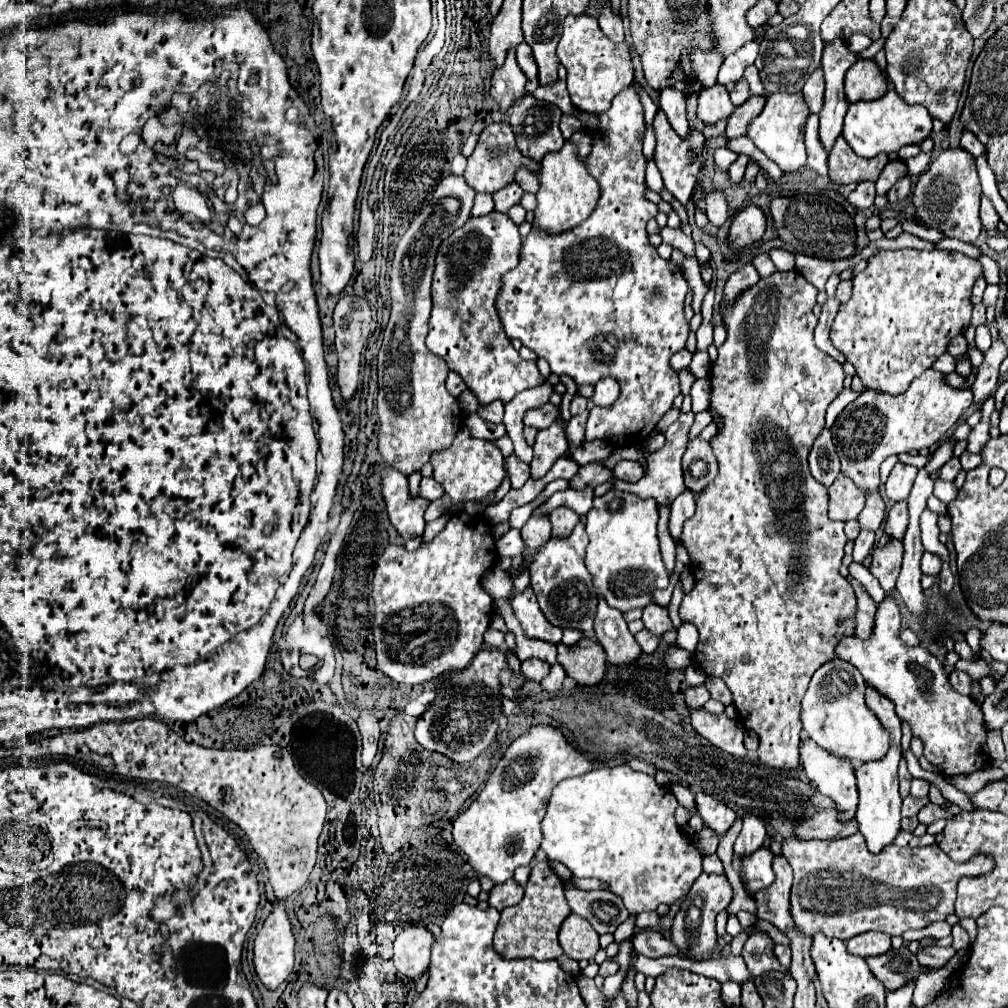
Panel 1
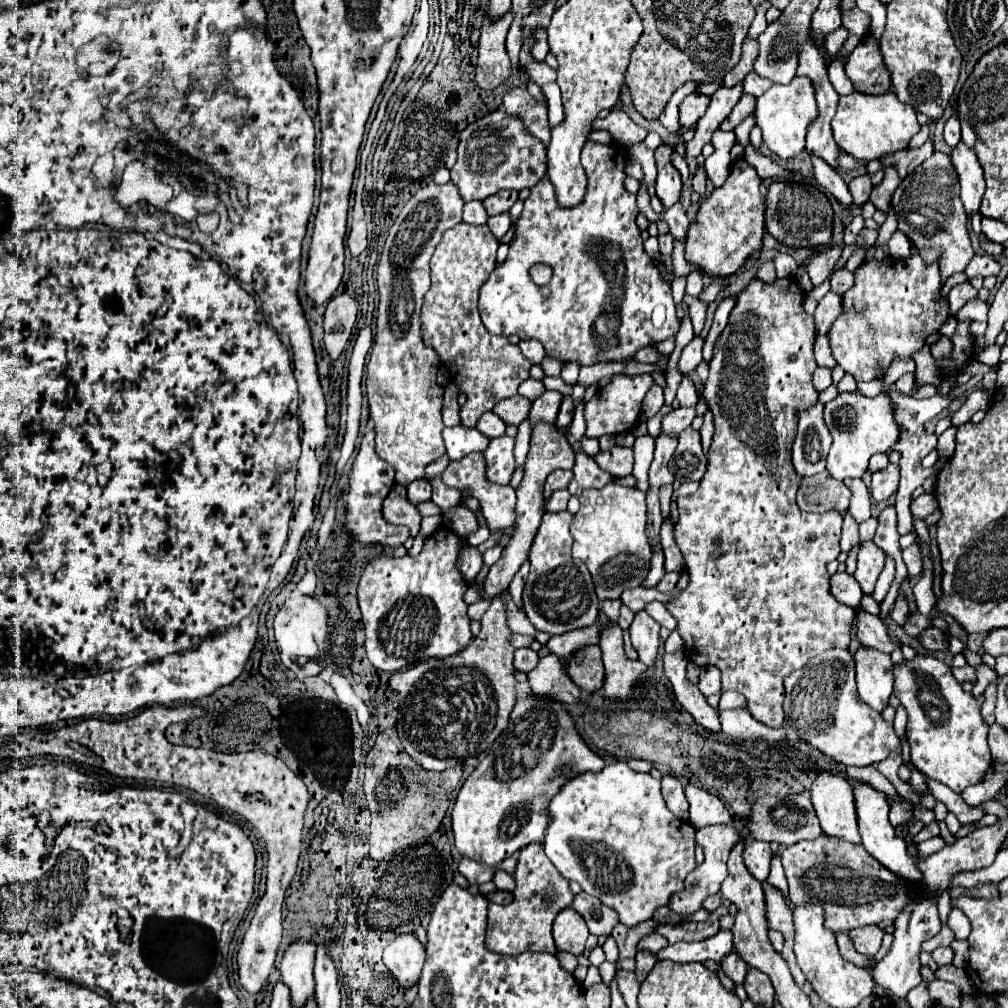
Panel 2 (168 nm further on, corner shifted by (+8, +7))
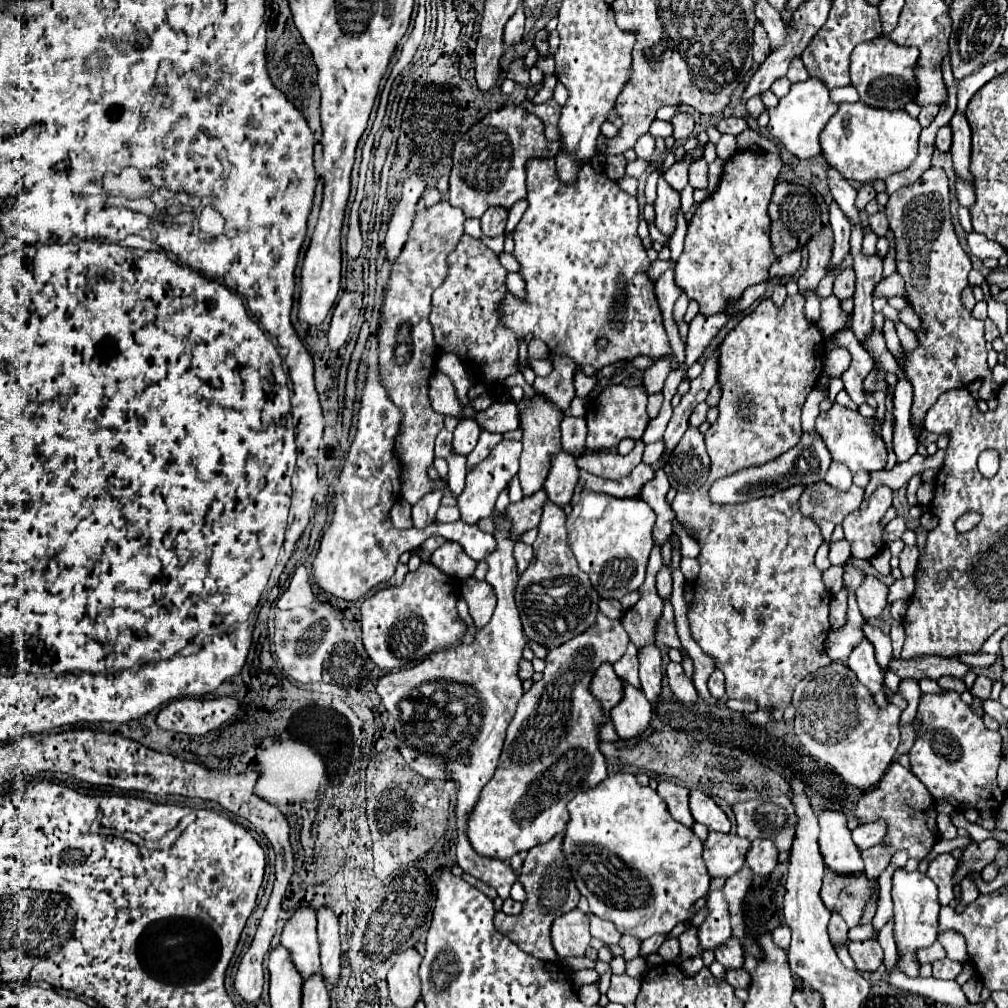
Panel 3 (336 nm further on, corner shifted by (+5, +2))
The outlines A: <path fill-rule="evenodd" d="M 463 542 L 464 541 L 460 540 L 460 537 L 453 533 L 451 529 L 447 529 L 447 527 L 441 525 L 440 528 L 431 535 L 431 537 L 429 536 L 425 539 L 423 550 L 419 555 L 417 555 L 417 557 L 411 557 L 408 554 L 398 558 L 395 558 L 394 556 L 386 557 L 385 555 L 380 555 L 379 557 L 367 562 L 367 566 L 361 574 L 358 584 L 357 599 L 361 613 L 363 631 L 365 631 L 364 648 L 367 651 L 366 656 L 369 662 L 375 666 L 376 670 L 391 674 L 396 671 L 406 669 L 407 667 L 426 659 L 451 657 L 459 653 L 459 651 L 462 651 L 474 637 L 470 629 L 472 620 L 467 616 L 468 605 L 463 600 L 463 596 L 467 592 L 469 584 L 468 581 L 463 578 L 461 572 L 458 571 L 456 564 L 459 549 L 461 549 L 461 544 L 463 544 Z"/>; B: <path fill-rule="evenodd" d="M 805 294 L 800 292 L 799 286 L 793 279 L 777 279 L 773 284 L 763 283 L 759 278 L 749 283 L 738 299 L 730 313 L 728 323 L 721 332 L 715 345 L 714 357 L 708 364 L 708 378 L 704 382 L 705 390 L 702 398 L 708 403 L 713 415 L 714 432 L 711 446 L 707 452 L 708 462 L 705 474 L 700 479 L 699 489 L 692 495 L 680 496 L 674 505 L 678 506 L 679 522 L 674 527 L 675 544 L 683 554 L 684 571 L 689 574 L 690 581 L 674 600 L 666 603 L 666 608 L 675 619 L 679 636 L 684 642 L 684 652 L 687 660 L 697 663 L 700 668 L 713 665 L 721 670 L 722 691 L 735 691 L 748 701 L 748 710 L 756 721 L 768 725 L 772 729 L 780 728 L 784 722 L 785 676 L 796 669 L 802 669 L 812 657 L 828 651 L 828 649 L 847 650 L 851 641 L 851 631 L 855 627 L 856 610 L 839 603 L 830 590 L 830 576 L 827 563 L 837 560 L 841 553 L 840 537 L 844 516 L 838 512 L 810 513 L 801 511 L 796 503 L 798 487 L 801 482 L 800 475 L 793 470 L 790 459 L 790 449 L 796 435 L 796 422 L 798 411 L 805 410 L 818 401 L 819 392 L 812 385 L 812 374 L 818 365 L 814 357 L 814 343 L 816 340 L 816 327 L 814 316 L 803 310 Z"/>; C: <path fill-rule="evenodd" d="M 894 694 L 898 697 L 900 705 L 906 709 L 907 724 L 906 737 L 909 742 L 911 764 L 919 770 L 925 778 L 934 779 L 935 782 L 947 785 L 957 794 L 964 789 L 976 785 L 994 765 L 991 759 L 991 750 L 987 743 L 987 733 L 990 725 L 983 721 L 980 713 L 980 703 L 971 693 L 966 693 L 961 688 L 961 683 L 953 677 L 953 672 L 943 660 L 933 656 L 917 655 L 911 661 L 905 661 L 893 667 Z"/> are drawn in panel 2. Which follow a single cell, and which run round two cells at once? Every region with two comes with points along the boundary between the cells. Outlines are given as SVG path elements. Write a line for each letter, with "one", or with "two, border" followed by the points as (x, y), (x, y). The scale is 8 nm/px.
A: one
B: one
C: one

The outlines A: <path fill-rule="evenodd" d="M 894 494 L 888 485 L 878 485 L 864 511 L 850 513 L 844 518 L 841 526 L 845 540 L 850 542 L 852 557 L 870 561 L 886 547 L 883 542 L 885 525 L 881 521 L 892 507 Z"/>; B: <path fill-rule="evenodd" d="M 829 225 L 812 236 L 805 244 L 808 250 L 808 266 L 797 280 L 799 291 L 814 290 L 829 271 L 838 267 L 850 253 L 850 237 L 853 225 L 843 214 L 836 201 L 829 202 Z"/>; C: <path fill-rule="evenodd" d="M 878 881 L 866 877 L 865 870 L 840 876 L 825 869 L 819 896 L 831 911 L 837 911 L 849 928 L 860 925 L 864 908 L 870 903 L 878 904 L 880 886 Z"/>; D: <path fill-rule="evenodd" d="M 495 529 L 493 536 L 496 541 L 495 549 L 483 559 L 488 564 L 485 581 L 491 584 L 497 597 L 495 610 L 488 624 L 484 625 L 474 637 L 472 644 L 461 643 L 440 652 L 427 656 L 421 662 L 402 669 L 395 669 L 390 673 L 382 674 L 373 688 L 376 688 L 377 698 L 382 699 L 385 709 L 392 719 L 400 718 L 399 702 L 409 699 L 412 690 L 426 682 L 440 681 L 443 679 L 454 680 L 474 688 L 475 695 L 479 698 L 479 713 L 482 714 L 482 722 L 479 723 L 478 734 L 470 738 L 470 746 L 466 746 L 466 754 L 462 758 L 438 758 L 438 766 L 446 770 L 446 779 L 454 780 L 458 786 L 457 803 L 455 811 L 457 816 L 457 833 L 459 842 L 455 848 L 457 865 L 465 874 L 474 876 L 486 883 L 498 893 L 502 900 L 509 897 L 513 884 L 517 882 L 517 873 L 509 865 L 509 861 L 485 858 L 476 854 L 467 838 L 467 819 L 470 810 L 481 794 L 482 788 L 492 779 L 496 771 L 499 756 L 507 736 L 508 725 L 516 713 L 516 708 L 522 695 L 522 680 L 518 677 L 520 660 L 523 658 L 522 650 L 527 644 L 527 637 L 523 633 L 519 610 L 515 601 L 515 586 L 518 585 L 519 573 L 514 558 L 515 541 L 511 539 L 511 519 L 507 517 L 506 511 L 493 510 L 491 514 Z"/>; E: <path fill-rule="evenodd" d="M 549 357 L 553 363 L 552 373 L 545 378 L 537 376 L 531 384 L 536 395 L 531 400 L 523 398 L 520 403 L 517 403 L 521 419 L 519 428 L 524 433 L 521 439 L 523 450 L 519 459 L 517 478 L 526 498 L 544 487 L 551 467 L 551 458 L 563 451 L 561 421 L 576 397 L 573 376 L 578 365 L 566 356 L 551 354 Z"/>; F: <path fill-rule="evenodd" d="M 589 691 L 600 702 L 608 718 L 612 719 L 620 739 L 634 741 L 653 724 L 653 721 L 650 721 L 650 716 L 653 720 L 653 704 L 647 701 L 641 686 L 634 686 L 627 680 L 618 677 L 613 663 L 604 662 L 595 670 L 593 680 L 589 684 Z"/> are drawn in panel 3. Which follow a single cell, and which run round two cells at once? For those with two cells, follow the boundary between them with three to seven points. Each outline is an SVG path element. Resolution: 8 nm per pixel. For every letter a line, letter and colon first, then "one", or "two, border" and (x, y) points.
A: one
B: two, border (830, 225), (833, 243), (827, 267), (828, 271)
C: one
D: one
E: two, border (536, 393), (550, 401), (565, 414)
F: two, border (621, 679), (622, 694), (620, 700), (608, 712), (608, 715)

